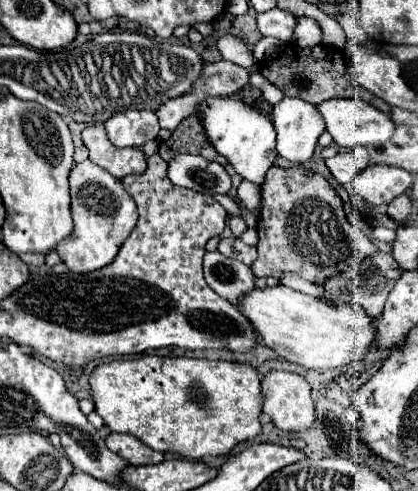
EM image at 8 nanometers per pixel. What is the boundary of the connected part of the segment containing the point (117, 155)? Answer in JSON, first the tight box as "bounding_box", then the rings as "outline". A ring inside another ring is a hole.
{"bounding_box":[82,125,146,179],"outline":[[[90,125],[82,131],[84,145],[90,151],[90,159],[112,173],[116,179],[124,179],[132,173],[144,173],[146,171],[146,155],[138,147],[114,147],[110,139],[106,137],[106,131],[102,127]]]}

